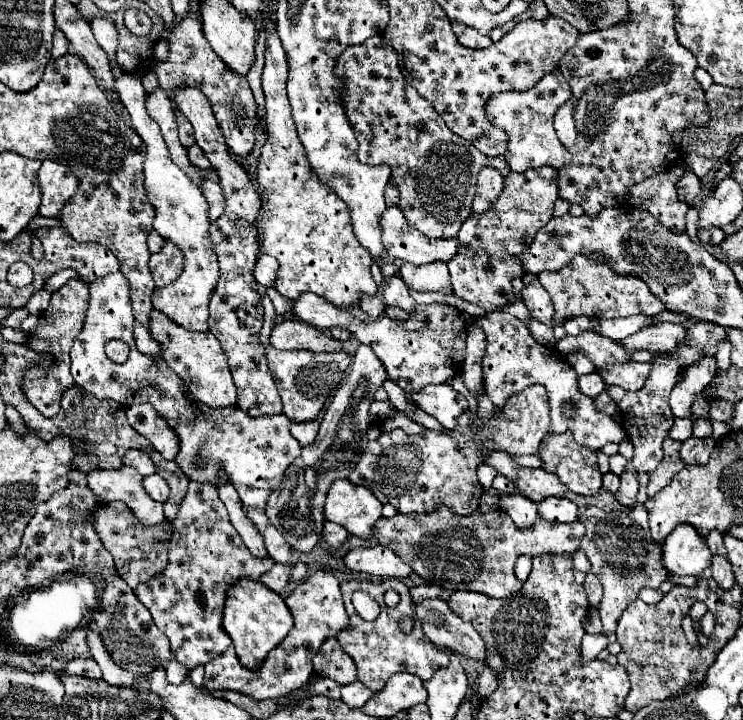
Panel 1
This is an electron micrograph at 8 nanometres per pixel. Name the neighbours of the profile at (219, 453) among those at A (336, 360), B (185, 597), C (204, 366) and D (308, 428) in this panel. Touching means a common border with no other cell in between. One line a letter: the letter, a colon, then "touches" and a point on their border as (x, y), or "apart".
A: touches (286, 416)
B: touches (203, 482)
C: touches (176, 374)
D: touches (293, 435)

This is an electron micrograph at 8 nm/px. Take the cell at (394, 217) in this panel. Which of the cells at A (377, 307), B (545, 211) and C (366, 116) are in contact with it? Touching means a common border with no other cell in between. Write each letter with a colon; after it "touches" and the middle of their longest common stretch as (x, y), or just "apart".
A: apart
B: touches (456, 249)
C: touches (419, 230)

